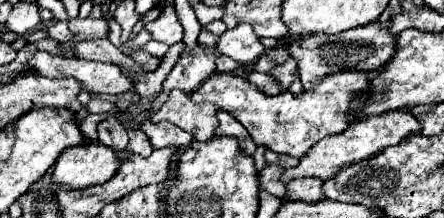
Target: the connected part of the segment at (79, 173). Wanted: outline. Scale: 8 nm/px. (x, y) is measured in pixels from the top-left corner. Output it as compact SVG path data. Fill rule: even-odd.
M89 140L81 146L71 146L61 152L53 166L53 180L69 188L85 188L107 182L125 160L131 158L127 150L113 150L99 140Z

